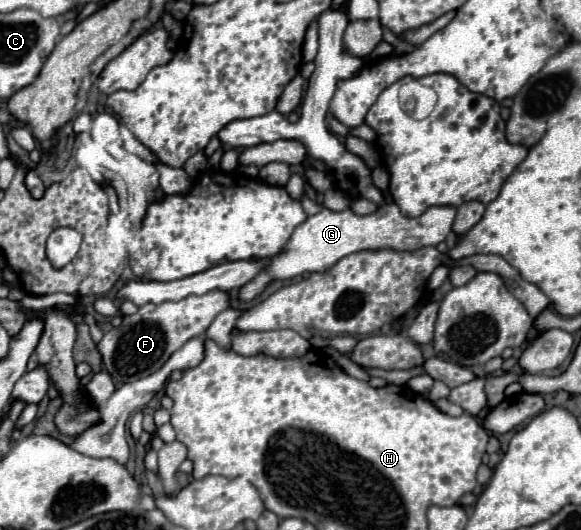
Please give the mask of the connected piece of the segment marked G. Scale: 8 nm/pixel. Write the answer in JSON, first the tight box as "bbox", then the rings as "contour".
{"bbox":[238,203,456,303],"contour":[[[384,203],[378,207],[374,215],[354,215],[350,209],[344,211],[330,211],[322,209],[316,215],[310,215],[302,227],[294,229],[294,235],[288,239],[286,247],[278,255],[274,255],[260,273],[240,287],[238,299],[248,303],[256,299],[272,281],[294,279],[296,275],[304,273],[324,273],[332,265],[336,265],[342,257],[356,253],[356,251],[378,251],[378,249],[394,249],[394,251],[416,251],[426,245],[438,245],[450,233],[454,223],[456,209],[454,207],[430,207],[424,215],[410,219],[404,217],[396,203]]]}

